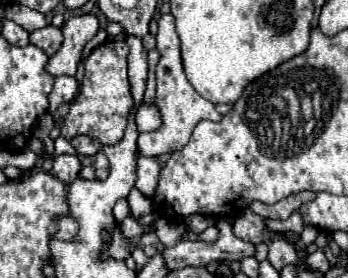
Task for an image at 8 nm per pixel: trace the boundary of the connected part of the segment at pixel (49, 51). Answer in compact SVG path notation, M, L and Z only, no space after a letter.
M46 25L46 27L30 33L30 43L36 45L36 47L40 47L50 57L60 49L62 39L64 39L62 31L58 27L54 27L54 25Z

